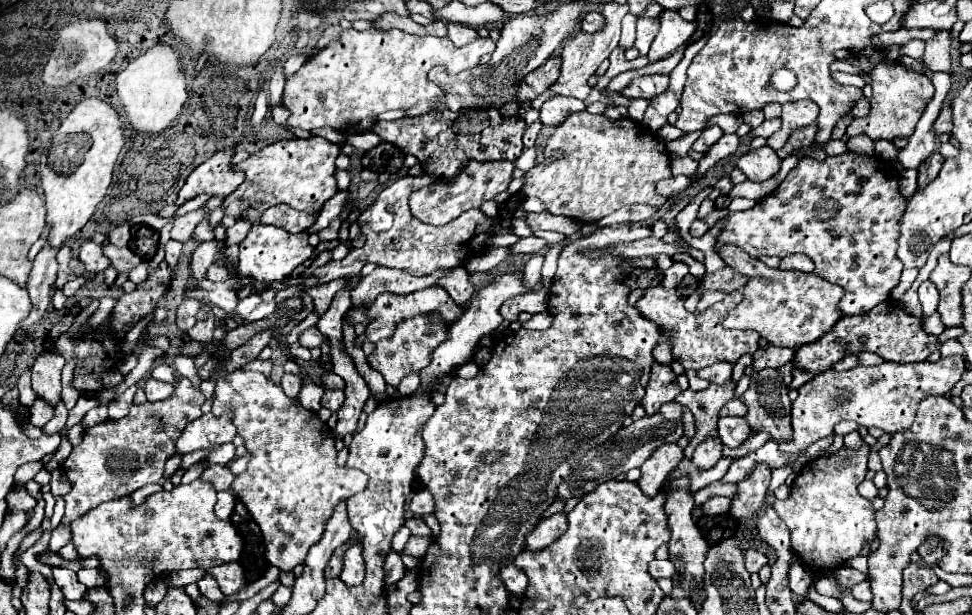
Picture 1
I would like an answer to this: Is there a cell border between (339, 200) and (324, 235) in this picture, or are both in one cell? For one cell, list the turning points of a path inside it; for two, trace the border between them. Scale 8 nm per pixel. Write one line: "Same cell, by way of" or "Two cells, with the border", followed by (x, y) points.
Two cells, with the border (318, 233), (321, 230), (324, 230), (326, 227), (328, 227), (333, 220), (337, 218), (340, 219)

